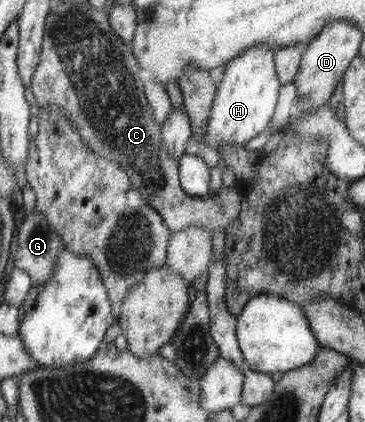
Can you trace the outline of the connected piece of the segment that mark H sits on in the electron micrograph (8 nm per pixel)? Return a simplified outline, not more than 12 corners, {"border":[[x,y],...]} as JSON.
{"border":[[276,50],[225,67],[206,144],[245,146],[267,130],[283,84]]}

